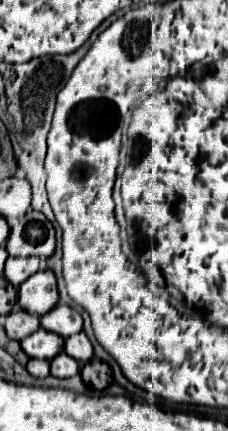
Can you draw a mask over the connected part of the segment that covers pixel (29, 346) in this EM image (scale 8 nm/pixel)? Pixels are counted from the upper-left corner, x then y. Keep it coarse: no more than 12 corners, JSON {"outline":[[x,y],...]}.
{"outline":[[33,332],[21,346],[29,358],[51,360],[63,352],[63,338]]}

